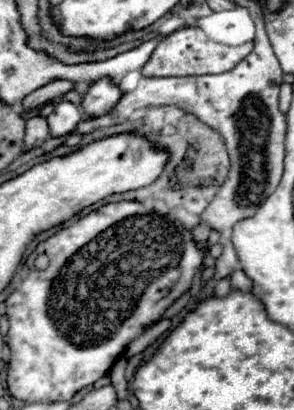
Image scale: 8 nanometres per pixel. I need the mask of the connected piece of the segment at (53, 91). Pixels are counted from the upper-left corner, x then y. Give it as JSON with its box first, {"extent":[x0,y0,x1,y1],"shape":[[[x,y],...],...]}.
{"extent":[22,79,74,111],"shape":[[[60,79],[60,81],[52,81],[52,83],[48,83],[48,85],[40,87],[38,91],[26,95],[26,97],[22,99],[22,107],[24,107],[26,111],[38,109],[38,107],[50,103],[52,99],[56,99],[56,97],[60,97],[60,95],[72,91],[72,89],[74,89],[74,85],[68,83],[68,81],[62,81],[62,79]]]}

